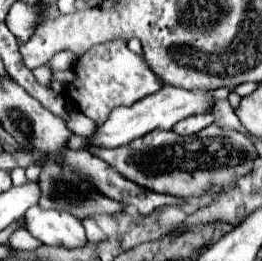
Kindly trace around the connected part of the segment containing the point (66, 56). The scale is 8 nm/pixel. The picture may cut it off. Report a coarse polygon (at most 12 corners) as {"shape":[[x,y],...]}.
{"shape":[[71,51],[57,53],[49,63],[53,71],[73,67],[75,55]]}

